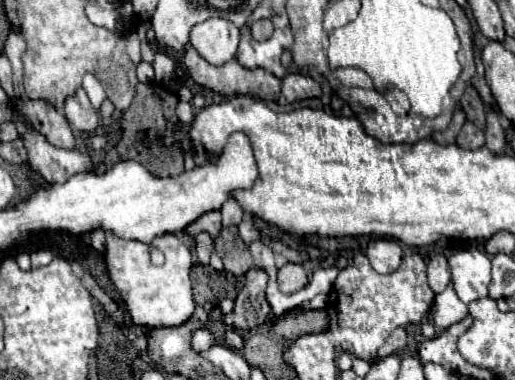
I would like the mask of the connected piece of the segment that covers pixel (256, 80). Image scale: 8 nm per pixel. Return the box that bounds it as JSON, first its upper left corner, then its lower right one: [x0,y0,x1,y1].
[184,46,280,100]

